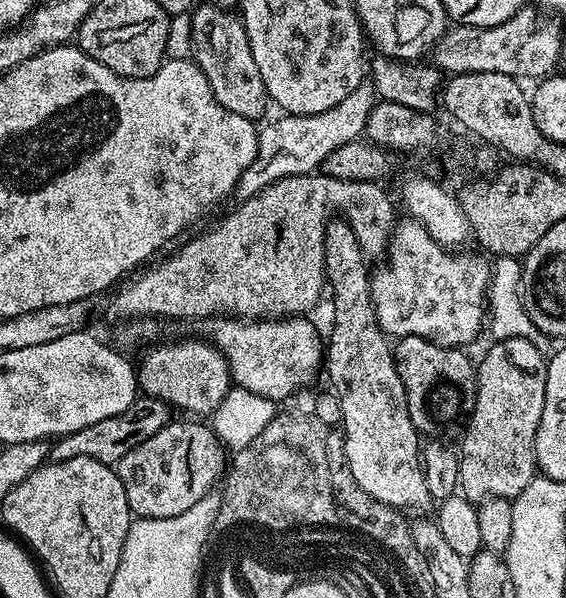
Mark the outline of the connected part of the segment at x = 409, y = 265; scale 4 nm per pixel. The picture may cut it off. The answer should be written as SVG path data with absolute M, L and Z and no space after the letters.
M406 217L395 226L391 236L390 245L384 256L384 262L386 264L383 267L374 267L370 276L370 292L372 293L372 305L374 306L374 312L376 313L376 321L380 325L380 329L387 337L393 337L395 340L403 339L411 335L412 337L424 337L428 341L432 341L436 345L441 347L457 347L461 348L462 343L470 343L478 335L478 330L483 330L484 320L488 315L488 304L486 302L486 293L490 290L490 272L492 270L489 262L485 263L481 259L483 256L478 255L462 255L466 253L455 253L453 250L442 247L432 236L428 233L428 229L424 229L422 223L417 223L415 219Z

